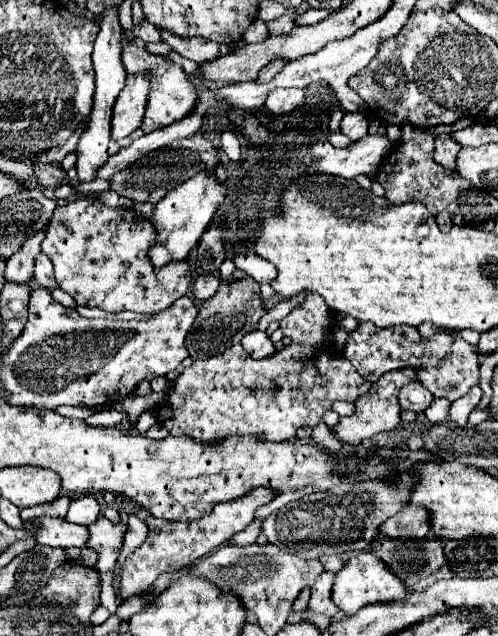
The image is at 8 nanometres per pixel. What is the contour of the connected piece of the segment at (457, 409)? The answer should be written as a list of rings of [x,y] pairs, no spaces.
[[[474,385],[464,397],[456,399],[450,407],[450,419],[458,425],[458,427],[466,427],[466,419],[470,415],[470,411],[478,405],[478,401],[482,399],[482,389],[478,385]]]

